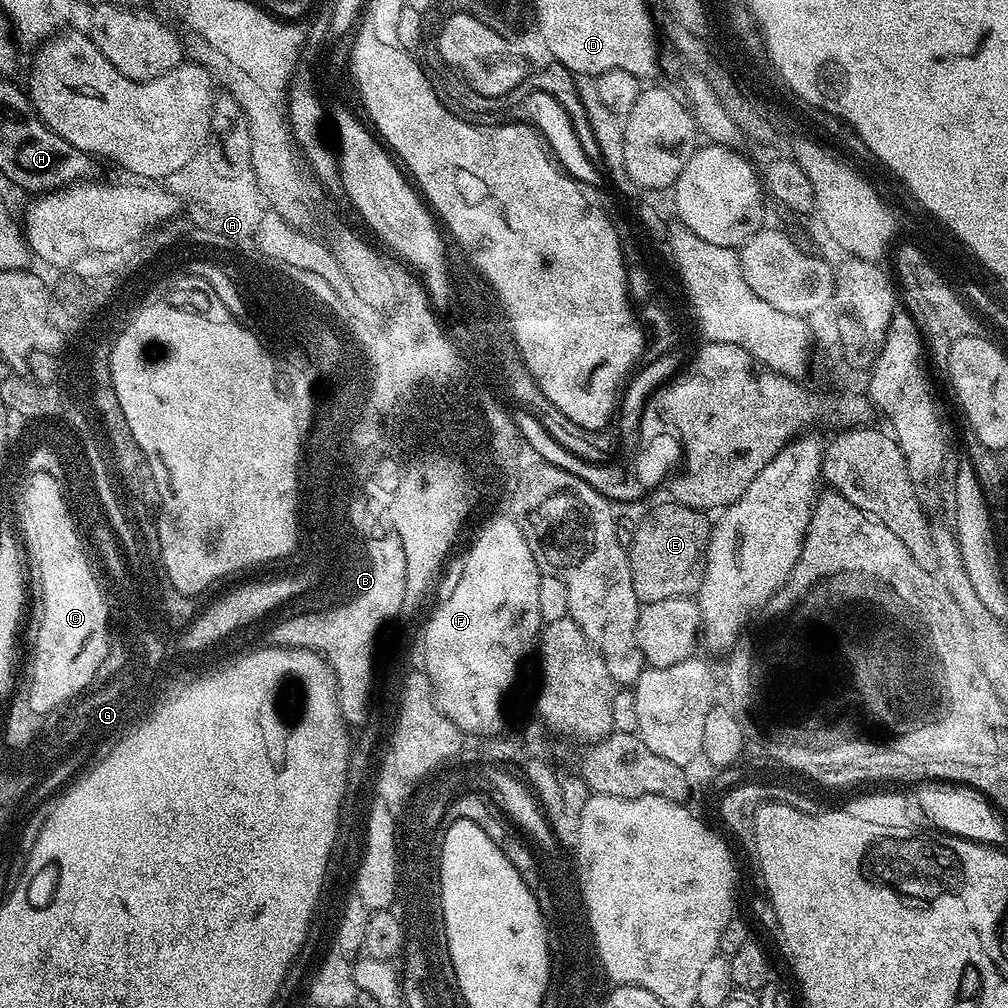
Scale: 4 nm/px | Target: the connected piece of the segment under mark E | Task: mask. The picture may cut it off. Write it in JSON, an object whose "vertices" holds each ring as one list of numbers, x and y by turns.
{"vertices":[[667,503,658,505,644,521,637,523,633,544,627,548,630,578,641,605,662,602,666,598,695,597,704,581,712,524,701,509]]}

